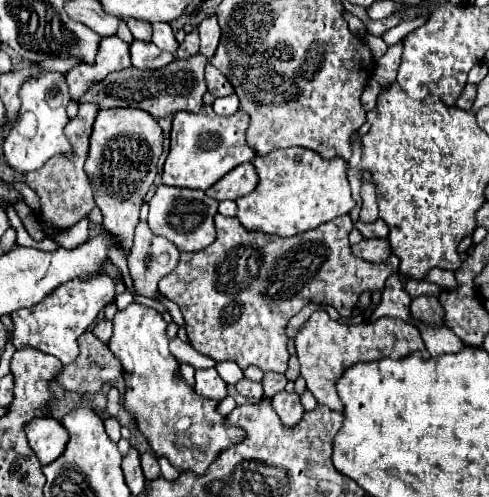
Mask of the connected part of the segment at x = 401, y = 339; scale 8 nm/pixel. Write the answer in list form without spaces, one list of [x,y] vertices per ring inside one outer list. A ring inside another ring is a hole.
[[[324,309],[314,311],[304,329],[294,337],[296,353],[302,365],[302,377],[306,379],[306,387],[314,393],[318,403],[328,405],[332,411],[342,413],[344,405],[336,393],[336,383],[344,375],[344,371],[360,361],[380,361],[380,359],[404,359],[410,353],[422,351],[426,353],[424,341],[416,325],[408,325],[404,321],[382,317],[374,323],[348,325],[328,317]]]

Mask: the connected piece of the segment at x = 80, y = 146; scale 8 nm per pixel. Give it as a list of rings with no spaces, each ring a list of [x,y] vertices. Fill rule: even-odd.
[[[84,103],[80,105],[80,111],[78,111],[78,117],[70,119],[64,133],[66,133],[66,139],[70,141],[72,145],[72,153],[68,155],[56,155],[52,159],[46,161],[44,167],[40,167],[38,171],[30,171],[28,175],[24,175],[26,179],[26,185],[30,189],[36,191],[36,195],[40,197],[40,205],[42,205],[42,221],[54,229],[70,229],[74,227],[80,219],[88,217],[90,211],[96,207],[94,203],[94,193],[92,193],[92,185],[88,181],[88,175],[84,171],[84,161],[88,157],[88,141],[90,141],[90,135],[92,135],[92,125],[94,125],[94,119],[96,119],[96,105],[92,103]]]

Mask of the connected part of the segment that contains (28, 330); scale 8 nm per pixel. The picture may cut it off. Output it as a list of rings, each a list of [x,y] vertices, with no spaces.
[[[96,275],[90,279],[76,279],[60,285],[56,293],[50,293],[46,301],[40,301],[28,309],[18,309],[12,313],[14,321],[14,345],[24,347],[32,345],[42,349],[44,353],[52,353],[68,365],[78,357],[78,343],[76,339],[92,325],[98,311],[114,301],[114,281],[108,275]]]

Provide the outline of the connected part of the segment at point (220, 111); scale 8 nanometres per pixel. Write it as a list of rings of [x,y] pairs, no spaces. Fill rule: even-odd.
[[[228,95],[228,97],[222,97],[222,99],[216,99],[214,101],[214,111],[216,115],[220,117],[230,117],[238,111],[238,97],[236,95]]]

